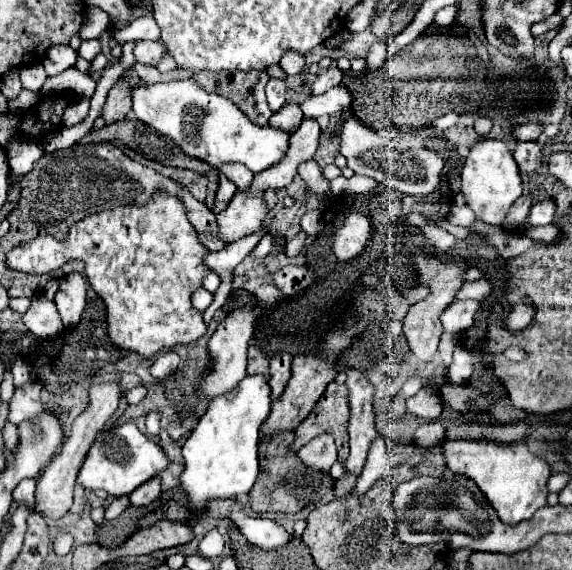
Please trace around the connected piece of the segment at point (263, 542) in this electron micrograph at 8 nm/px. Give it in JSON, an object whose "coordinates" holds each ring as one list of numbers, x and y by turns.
{"coordinates":[[234,499,230,519,238,525,238,529,242,531,242,535,252,545,256,545,260,549,266,549,266,551,268,549,278,549,278,547,284,547,290,541,290,535,286,533,286,529,280,527,276,521,244,515,242,503,238,499]]}

